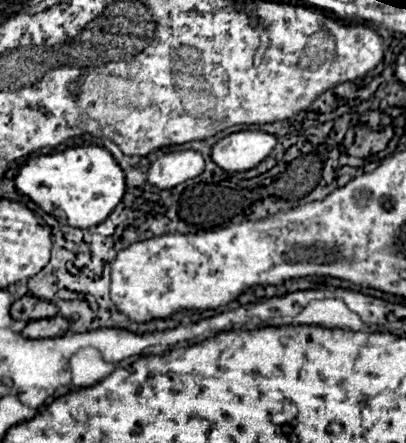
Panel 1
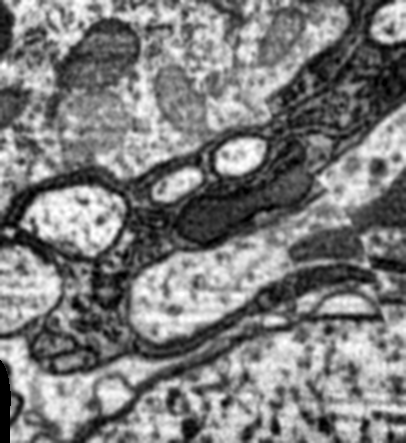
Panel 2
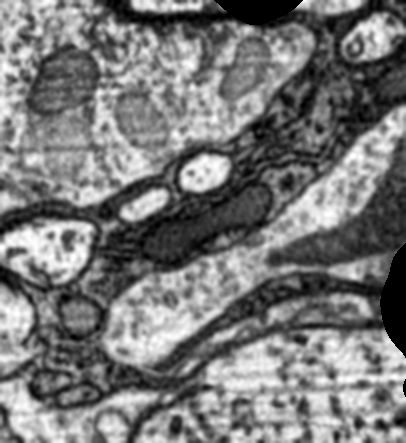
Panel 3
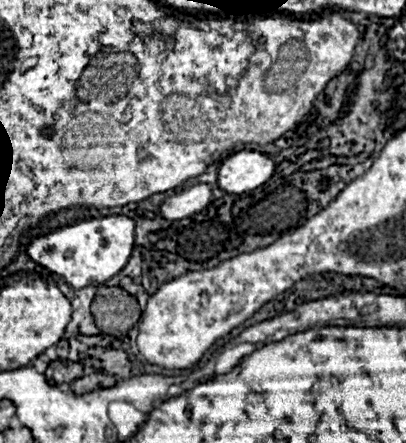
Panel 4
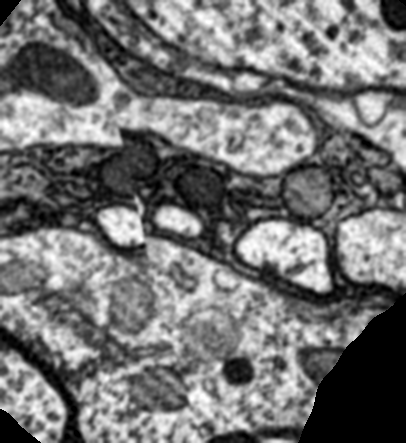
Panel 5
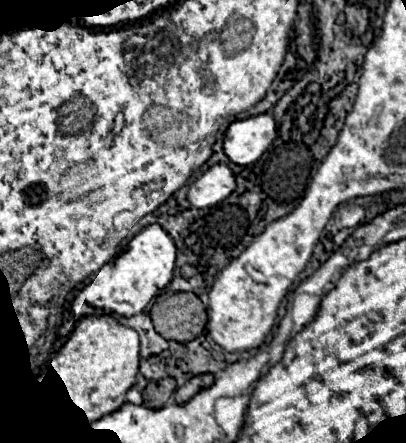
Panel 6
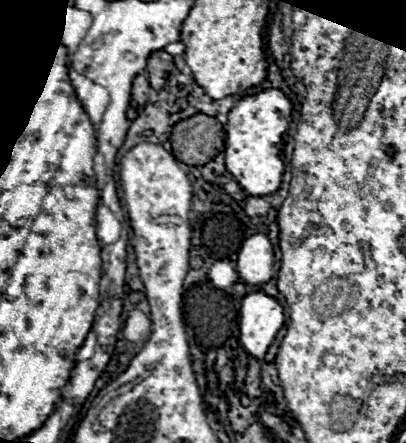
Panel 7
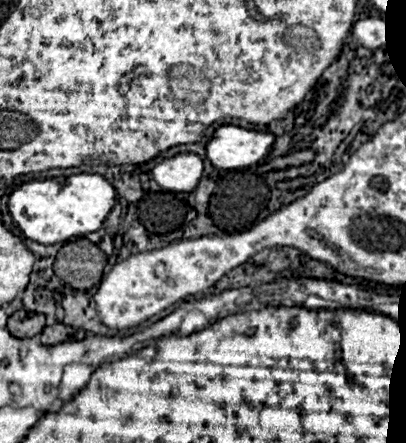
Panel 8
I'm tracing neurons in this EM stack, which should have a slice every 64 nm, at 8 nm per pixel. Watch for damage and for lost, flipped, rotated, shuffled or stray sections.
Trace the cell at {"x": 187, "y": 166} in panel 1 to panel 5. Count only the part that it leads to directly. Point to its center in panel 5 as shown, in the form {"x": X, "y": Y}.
{"x": 184, "y": 222}

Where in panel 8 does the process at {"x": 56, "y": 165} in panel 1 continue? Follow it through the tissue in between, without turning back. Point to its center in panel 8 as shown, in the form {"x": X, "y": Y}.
{"x": 53, "y": 211}

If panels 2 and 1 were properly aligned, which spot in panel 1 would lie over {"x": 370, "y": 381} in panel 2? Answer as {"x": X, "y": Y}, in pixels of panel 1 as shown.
{"x": 340, "y": 396}

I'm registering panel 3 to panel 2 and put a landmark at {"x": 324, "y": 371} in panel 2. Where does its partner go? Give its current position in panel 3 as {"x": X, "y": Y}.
{"x": 301, "y": 379}

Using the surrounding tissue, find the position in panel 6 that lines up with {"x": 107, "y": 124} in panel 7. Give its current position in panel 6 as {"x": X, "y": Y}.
{"x": 237, "y": 389}

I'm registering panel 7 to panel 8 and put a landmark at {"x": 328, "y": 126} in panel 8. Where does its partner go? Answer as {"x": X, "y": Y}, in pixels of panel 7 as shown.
{"x": 246, "y": 418}

